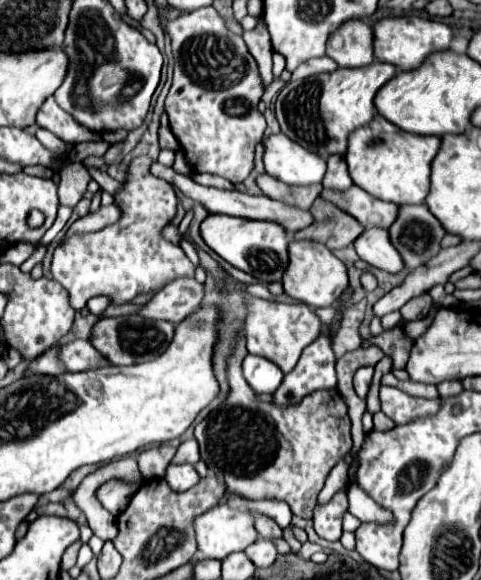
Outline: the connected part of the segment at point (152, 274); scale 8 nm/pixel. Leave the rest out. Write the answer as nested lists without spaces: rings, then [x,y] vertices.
[[[135,157],[129,163],[123,189],[113,195],[121,217],[95,233],[71,235],[63,239],[53,253],[53,279],[59,281],[71,295],[71,305],[81,311],[91,297],[109,297],[111,305],[123,305],[137,295],[161,291],[167,283],[179,277],[193,277],[195,265],[187,259],[181,247],[161,237],[165,225],[177,213],[177,195],[171,183],[151,175],[151,159]]]

